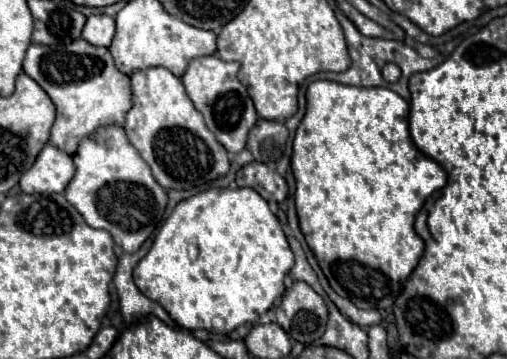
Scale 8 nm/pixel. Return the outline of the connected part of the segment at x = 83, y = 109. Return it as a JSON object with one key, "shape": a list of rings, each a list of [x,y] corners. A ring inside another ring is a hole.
{"shape":[[[82,38],[58,46],[30,44],[24,58],[24,72],[44,88],[56,106],[50,144],[58,150],[74,154],[78,144],[98,126],[124,124],[124,114],[130,110],[130,78],[114,66],[108,48],[92,46]]]}

